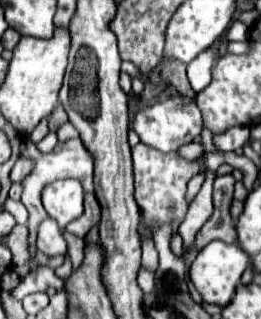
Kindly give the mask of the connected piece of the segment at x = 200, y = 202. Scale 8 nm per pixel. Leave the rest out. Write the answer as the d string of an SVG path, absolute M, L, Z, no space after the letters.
M205 170L205 182L199 190L199 194L195 196L195 200L189 204L187 216L183 220L183 224L179 226L179 234L183 238L183 252L193 244L197 232L201 230L201 226L209 220L209 216L213 214L213 182L215 182L217 174L211 170Z

